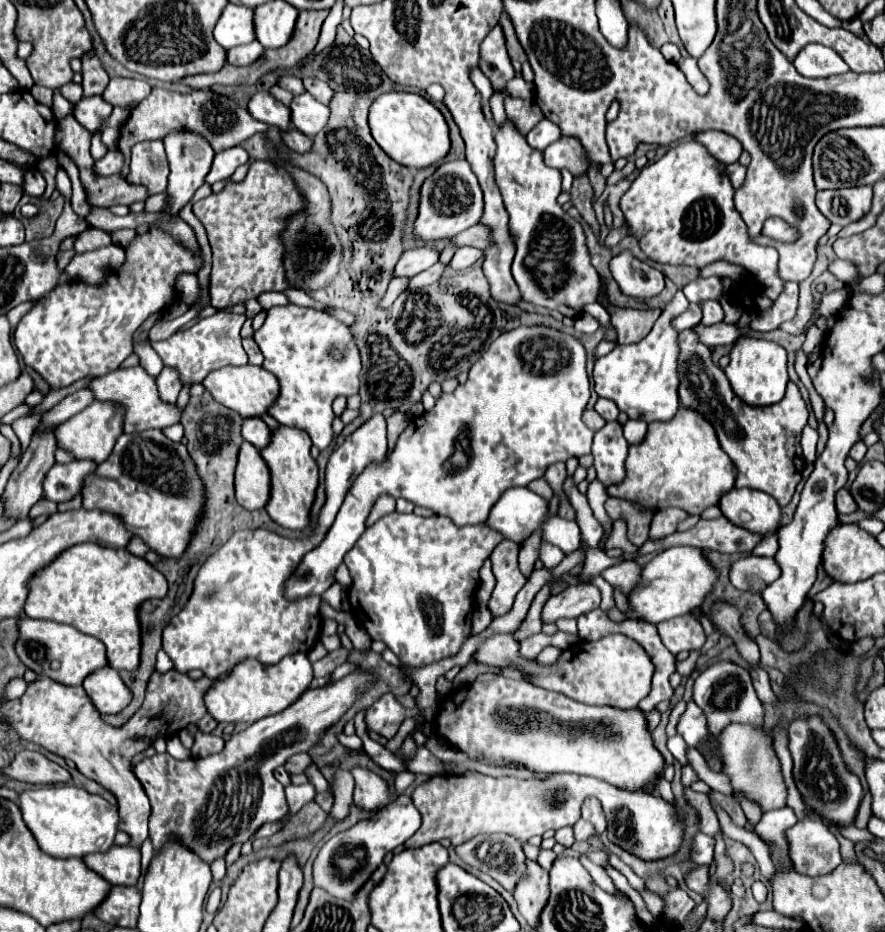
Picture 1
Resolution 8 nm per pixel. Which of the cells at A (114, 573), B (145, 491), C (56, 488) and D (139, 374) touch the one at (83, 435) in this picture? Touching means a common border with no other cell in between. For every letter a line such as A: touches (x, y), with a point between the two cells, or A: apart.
A: apart
B: touches (111, 450)
C: touches (87, 458)
D: touches (118, 404)

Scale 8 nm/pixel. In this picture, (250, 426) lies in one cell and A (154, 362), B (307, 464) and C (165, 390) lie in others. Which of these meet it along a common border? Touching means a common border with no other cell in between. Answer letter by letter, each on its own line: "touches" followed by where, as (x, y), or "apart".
A: apart
B: touches (268, 441)
C: apart

